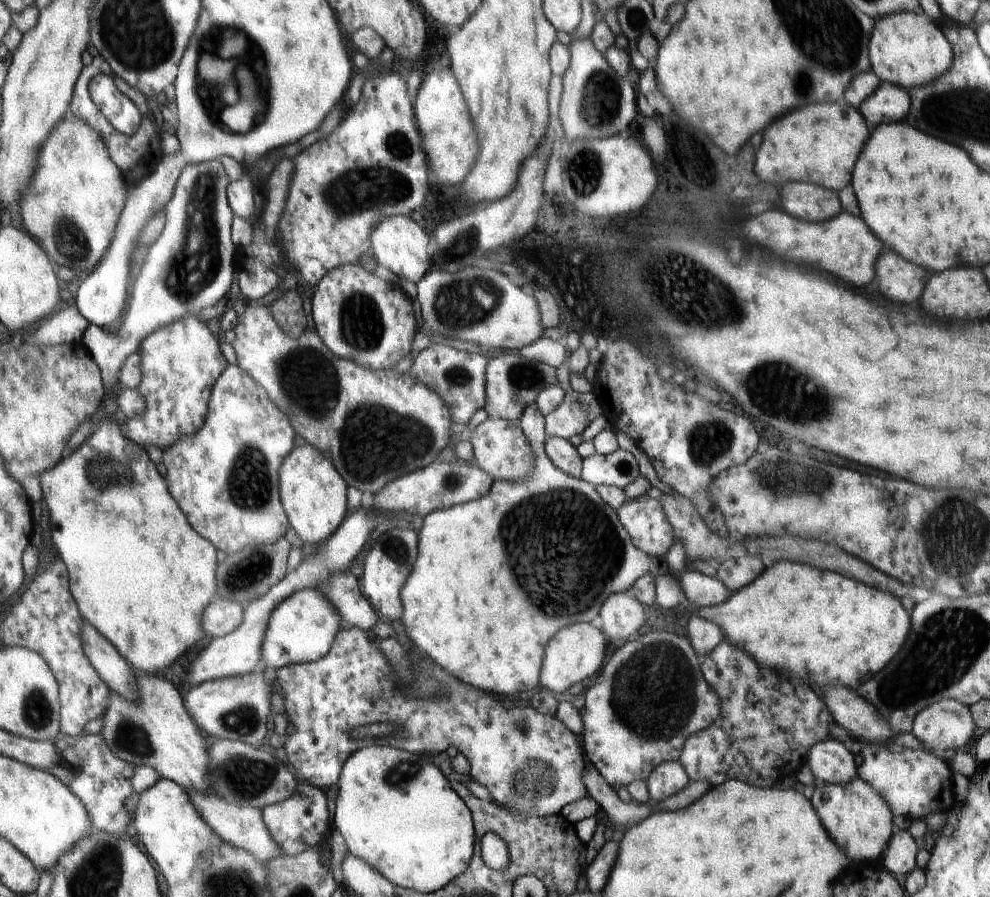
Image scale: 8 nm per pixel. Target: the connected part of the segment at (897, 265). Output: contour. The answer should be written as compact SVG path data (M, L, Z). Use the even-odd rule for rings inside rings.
M888 252L880 256L878 290L900 304L912 304L920 300L920 294L930 280L930 272L906 262L904 258Z

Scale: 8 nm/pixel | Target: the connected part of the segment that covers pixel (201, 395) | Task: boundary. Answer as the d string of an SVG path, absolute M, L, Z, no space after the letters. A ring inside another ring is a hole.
M188 314L167 327L159 328L144 341L140 353L143 356L144 382L139 389L146 397L147 411L142 417L129 419L127 436L142 446L157 444L166 450L172 443L194 436L206 426L211 412L212 391L230 366L229 360L224 354L222 340L218 341L207 323L198 319L198 314Z

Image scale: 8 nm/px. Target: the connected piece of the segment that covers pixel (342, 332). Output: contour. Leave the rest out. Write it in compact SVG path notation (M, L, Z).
M345 264L328 271L318 284L309 304L315 322L315 331L319 333L322 341L337 357L355 361L356 364L366 368L382 370L394 366L394 362L402 360L412 348L410 340L414 334L416 318L410 300L404 292L392 283L386 284L361 265Z

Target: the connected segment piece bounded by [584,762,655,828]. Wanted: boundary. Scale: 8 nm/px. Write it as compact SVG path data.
M589 762L587 766L584 784L591 798L594 799L606 814L622 828L631 827L633 824L648 818L654 811L652 803L626 803L623 802L605 778L596 770L596 767Z

